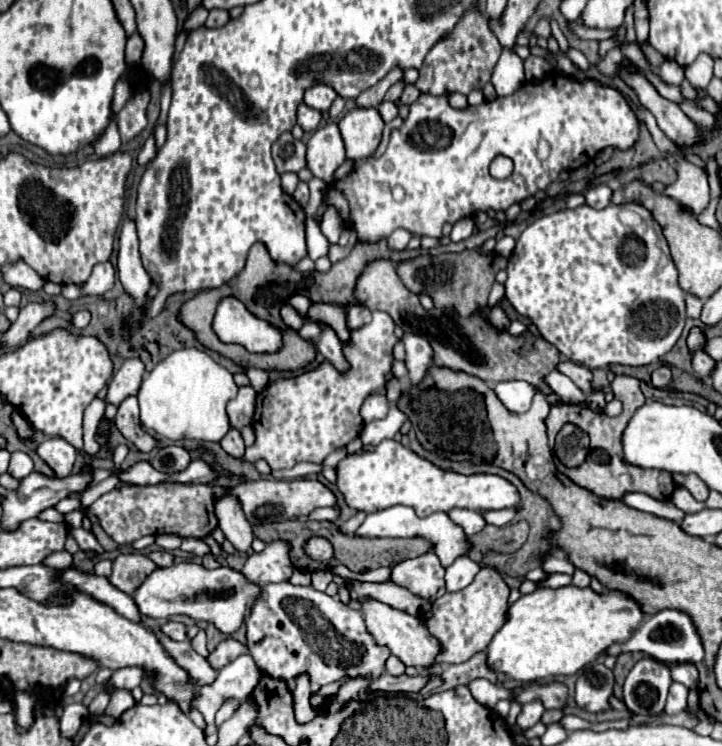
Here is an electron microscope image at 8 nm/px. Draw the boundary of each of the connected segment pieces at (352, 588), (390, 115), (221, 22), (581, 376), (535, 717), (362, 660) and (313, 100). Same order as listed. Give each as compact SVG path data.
M351 580L347 584L341 584L349 596L351 602L363 602L363 600L377 600L391 608L403 610L415 618L429 620L433 616L433 598L421 598L413 594L411 590L395 584L395 582L363 582L363 580Z
M381 102L379 106L377 106L377 110L379 110L379 114L381 114L381 118L389 124L393 118L397 118L397 104L395 102Z
M211 10L205 26L207 28L219 28L219 26L225 26L227 22L229 22L229 12L227 10Z
M567 360L567 362L559 362L559 364L557 364L557 370L559 370L561 374L569 376L585 394L591 392L591 370L589 370L589 368Z
M539 700L529 702L529 704L523 704L521 714L517 716L517 726L519 726L521 730L527 730L527 728L535 726L535 724L541 720L543 712L545 712L545 708L543 708L543 704L541 704Z
M291 582L263 586L245 626L247 648L255 664L263 674L279 680L291 680L301 674L309 674L313 686L325 686L343 676L373 680L385 672L385 662L391 656L391 650L377 644L367 632L361 610L313 586L293 586Z
M315 84L311 88L305 90L305 96L303 96L303 102L315 110L321 110L321 112L327 112L331 102L335 100L335 90L331 86L325 86L325 84Z

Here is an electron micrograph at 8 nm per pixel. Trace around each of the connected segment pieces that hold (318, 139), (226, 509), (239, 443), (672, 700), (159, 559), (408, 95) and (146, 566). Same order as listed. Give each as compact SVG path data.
M337 124L317 128L307 142L307 168L325 184L335 182L335 170L347 160L345 144Z
M225 494L225 496L217 496L215 498L215 514L219 520L219 528L223 530L225 538L241 552L251 554L251 540L253 540L253 532L251 532L251 524L243 514L241 502L233 496L233 494Z
M229 430L229 436L225 436L225 440L221 440L219 442L221 444L221 448L229 454L229 456L233 456L233 458L243 458L243 454L245 454L245 444L243 444L243 438L241 438L241 434L237 432L237 430Z
M673 682L671 688L669 688L665 712L667 714L679 714L681 710L685 710L687 698L689 698L689 688L683 686L683 684L679 684L679 682Z
M155 550L155 552L151 552L151 554L147 554L157 566L169 566L169 564L173 564L173 556L169 554L169 552L165 552L165 550Z
M407 84L405 90L403 90L403 94L401 94L401 100L399 100L399 102L401 102L403 106L411 106L411 104L419 98L419 94L421 94L421 92L419 92L419 88L417 88L415 84Z
M139 552L119 554L113 560L113 570L109 574L109 582L115 588L131 594L133 588L137 588L137 584L141 584L141 580L145 580L145 576L149 572L153 572L153 568L157 568L157 566Z

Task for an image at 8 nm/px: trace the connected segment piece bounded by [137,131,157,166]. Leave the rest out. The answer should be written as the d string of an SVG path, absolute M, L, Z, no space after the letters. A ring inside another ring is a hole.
M153 131L145 141L144 146L137 156L137 163L141 166L146 166L155 157L157 152L157 147L155 143L155 138Z

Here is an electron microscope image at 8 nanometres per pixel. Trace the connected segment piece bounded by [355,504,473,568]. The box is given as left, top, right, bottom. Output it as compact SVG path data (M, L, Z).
M391 506L391 508L385 508L385 510L379 510L379 512L373 512L373 514L367 514L365 522L357 528L355 536L363 536L365 538L425 538L433 544L433 550L435 554L439 556L441 564L445 564L445 568L449 564L453 564L455 558L459 556L467 556L473 548L473 544L467 540L467 534L465 530L455 524L447 512L433 512L425 518L417 516L415 508L409 508L409 506Z

